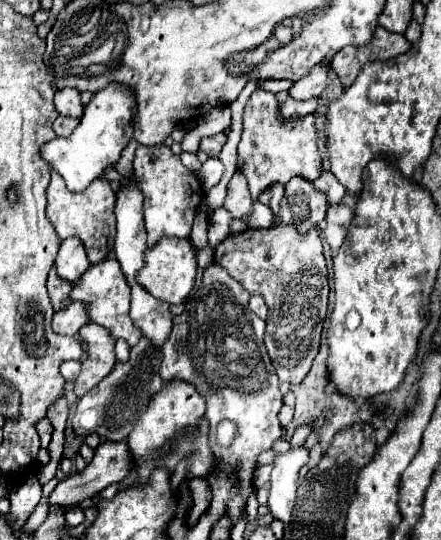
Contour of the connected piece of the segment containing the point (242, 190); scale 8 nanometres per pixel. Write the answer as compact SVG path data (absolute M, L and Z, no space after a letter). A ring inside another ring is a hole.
M236 171L234 177L230 179L228 193L226 193L222 207L236 219L252 213L252 197L246 187L246 177L240 171Z

